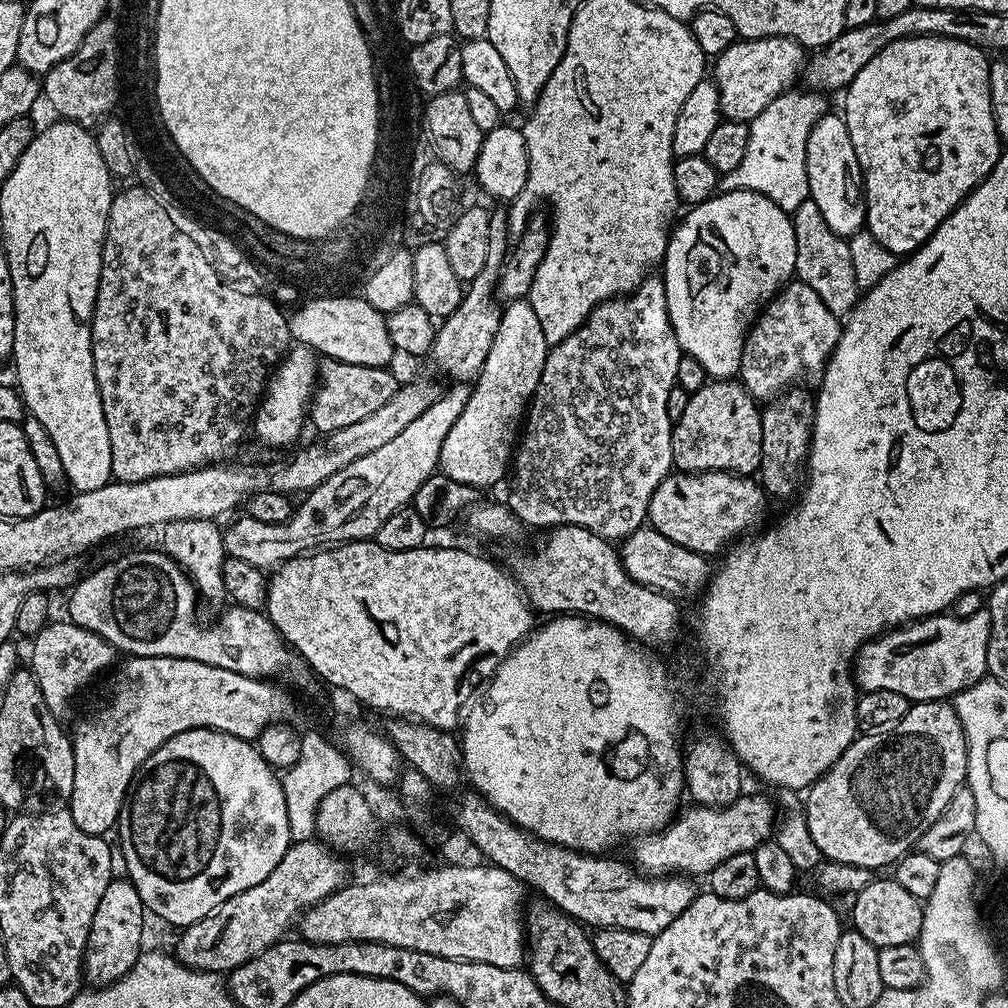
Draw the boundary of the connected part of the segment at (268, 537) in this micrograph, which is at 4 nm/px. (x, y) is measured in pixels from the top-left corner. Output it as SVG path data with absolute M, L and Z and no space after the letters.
M456 382L429 406L402 434L390 438L378 450L362 454L350 466L342 466L338 474L330 474L299 501L285 524L258 522L245 515L223 529L224 551L261 570L275 570L287 560L315 552L325 546L347 544L349 540L370 540L391 515L411 505L418 486L437 471L442 442L450 434L450 426L458 422L468 400L469 385Z

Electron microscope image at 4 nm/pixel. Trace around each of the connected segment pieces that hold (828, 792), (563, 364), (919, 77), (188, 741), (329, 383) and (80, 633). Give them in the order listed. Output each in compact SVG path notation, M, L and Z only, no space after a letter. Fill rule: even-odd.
M922 700L913 703L909 707L906 718L902 718L899 722L893 724L883 734L857 735L856 739L853 740L852 744L842 754L842 758L838 758L838 762L834 762L834 766L830 766L830 770L826 775L815 780L812 787L807 789L804 814L813 844L818 846L820 855L824 860L833 860L834 862L842 862L850 866L862 866L863 868L871 868L873 870L884 868L887 864L888 867L895 865L896 861L901 860L903 856L908 855L909 852L917 847L921 834L944 813L946 806L952 801L958 789L965 787L967 779L968 742L955 707L943 700Z
M649 274L644 277L633 292L627 296L615 296L612 300L604 300L597 306L583 326L571 332L561 344L551 345L546 366L542 370L542 378L538 382L532 402L528 405L526 419L522 424L522 435L514 452L510 465L510 481L512 489L508 492L506 503L521 525L533 524L536 528L551 529L557 524L573 524L582 526L594 534L604 537L609 542L623 541L634 530L638 530L647 521L648 503L658 490L658 482L662 482L673 471L672 463L672 425L674 421L666 414L666 398L670 398L670 390L676 384L678 362L682 353L680 343L670 326L670 314L666 310L666 290L664 281L659 275Z
M915 36L914 38L902 38L898 42L890 42L890 46L886 46L886 50L882 50L878 54L874 54L874 58L870 58L870 62L866 62L866 66L862 66L862 70L858 70L858 74L848 84L844 96L844 109L842 109L842 115L846 122L846 130L850 130L850 142L854 142L854 154L858 154L858 162L860 163L860 169L864 175L864 197L868 203L868 218L866 221L867 231L874 234L874 238L878 238L878 242L882 242L882 246L886 246L886 250L890 250L897 258L903 258L916 251L924 243L931 238L934 234L934 230L938 230L938 226L946 217L949 216L959 204L964 201L965 198L970 195L971 192L977 188L977 186L984 181L990 174L990 170L998 162L1002 151L1002 141L998 130L996 129L996 119L994 118L994 110L992 109L992 99L990 98L990 74L988 73L990 67L990 60L987 56L985 49L976 48L972 44L967 44L961 40L955 40L954 38L942 38L941 36Z
M195 728L186 730L182 734L174 734L142 766L137 770L132 779L132 785L128 787L128 797L124 799L124 809L120 812L118 821L118 833L120 832L120 852L124 855L124 864L128 867L127 879L138 890L145 909L156 916L161 916L168 924L177 924L177 929L183 930L188 925L198 922L215 912L218 905L234 898L234 894L242 894L250 886L258 886L278 862L286 854L286 850L294 843L290 834L290 818L286 818L286 794L280 785L281 777L277 769L271 768L262 758L255 743L251 740L243 740L229 732L219 732L213 728Z
M321 359L318 364L318 383L314 389L314 399L310 404L310 424L327 434L334 430L342 430L342 426L354 426L354 422L362 422L374 410L386 406L390 398L394 398L398 387L398 379L387 367L375 368L351 364L341 360Z
M71 622L44 625L32 644L32 664L30 671L42 690L42 698L46 698L46 706L57 718L63 717L63 712L72 704L72 699L95 678L99 672L111 669L117 663L117 649L112 647L98 634ZM113 663L113 664L112 664ZM112 664L112 665L111 665Z

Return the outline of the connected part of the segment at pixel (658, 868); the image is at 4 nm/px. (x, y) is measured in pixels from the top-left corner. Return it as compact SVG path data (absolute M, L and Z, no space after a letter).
M745 794L724 808L691 807L685 807L667 828L635 841L634 864L641 873L653 876L687 874L692 878L704 878L714 870L714 866L718 866L718 862L726 862L726 858L734 854L755 853L761 844L773 839L777 830L777 805L764 796Z

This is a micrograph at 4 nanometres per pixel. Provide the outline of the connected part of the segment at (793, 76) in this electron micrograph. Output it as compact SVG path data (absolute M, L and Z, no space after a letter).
M785 36L737 39L714 60L714 79L720 95L721 113L729 120L755 121L774 98L783 96L795 85L792 83L798 80L805 63L805 49L796 40Z

